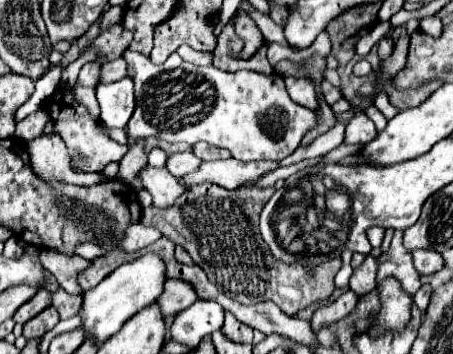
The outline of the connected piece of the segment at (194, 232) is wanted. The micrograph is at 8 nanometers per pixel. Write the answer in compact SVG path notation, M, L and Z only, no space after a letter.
M201 183L185 191L173 207L147 207L141 211L141 223L157 227L175 245L181 245L195 265L205 269L211 283L215 283L227 297L251 305L273 301L277 307L295 315L297 311L325 301L333 295L333 277L341 267L341 259L331 259L315 269L305 269L301 263L277 261L259 233L259 213L263 211L275 187L245 187L227 191L217 185Z

